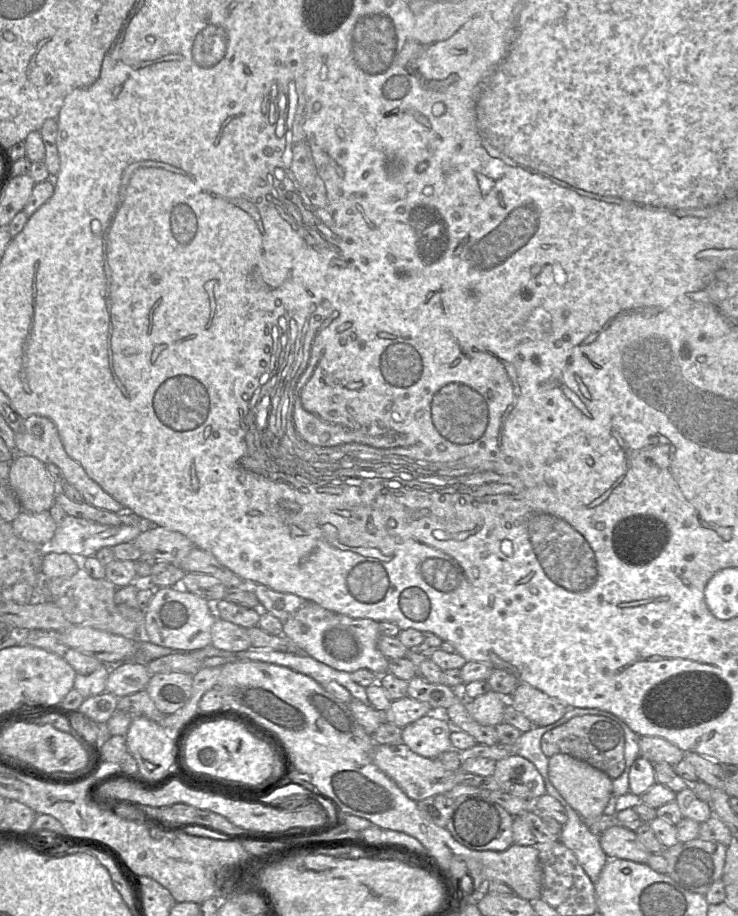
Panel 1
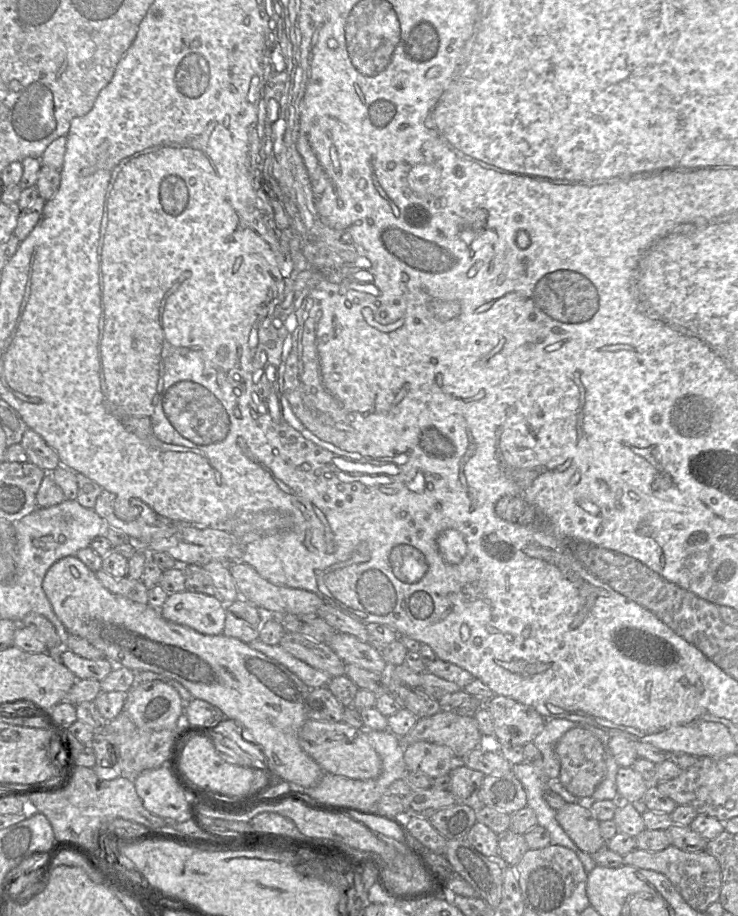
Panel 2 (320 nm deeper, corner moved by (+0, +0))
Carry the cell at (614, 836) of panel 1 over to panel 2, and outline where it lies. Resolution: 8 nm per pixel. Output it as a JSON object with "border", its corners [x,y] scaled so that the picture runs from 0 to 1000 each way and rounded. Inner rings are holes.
{"border":[[[766,877],[753,885],[753,894],[771,915],[793,931],[802,933],[821,925],[822,919],[813,908],[813,896],[799,886],[795,877]]]}

